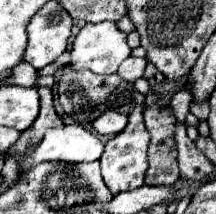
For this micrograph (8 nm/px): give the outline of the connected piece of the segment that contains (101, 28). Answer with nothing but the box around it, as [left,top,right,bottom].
[72,21,130,73]

